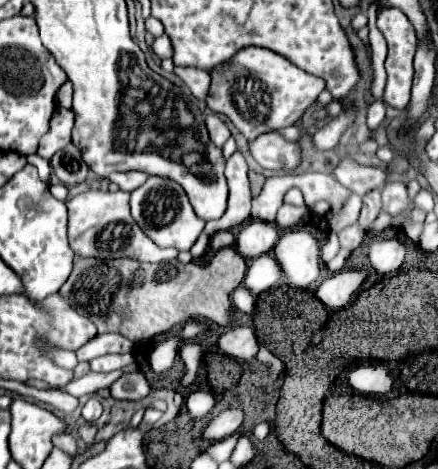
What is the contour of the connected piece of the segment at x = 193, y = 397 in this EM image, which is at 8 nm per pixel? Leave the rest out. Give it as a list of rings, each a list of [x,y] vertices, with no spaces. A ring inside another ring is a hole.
[[[195,390],[195,392],[191,392],[191,394],[189,394],[189,398],[187,398],[185,406],[187,406],[187,410],[189,410],[191,418],[201,420],[201,418],[205,418],[205,416],[213,410],[213,406],[215,406],[215,398],[213,398],[213,394],[211,394],[211,392]]]

